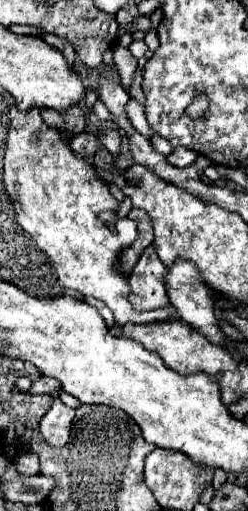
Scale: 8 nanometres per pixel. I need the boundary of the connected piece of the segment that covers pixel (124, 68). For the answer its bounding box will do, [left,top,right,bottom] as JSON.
[113,45,137,91]

